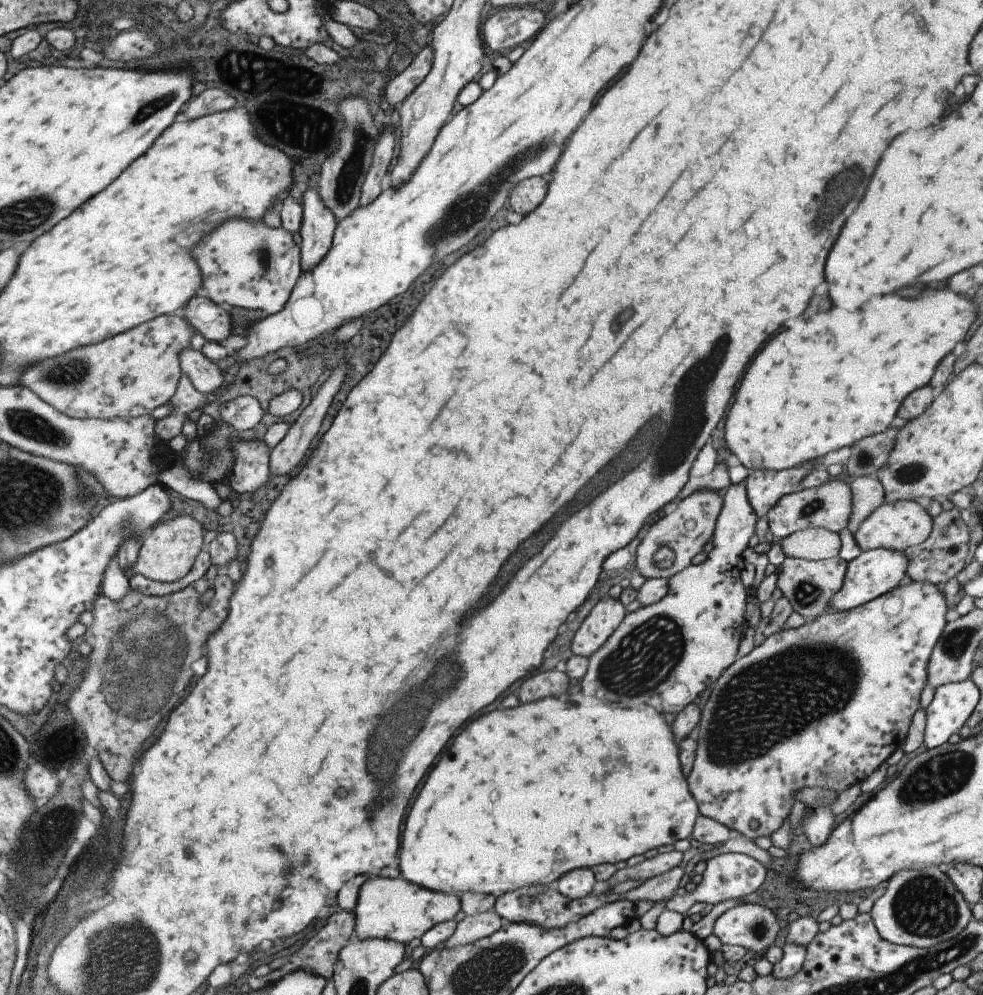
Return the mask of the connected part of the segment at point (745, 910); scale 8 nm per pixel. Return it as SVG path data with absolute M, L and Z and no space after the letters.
M750 902L724 911L713 926L722 945L740 945L754 952L776 944L779 930L777 916L769 908Z

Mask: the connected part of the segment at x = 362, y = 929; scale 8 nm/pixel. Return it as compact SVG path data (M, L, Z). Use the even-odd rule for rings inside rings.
M402 876L374 877L364 882L359 890L355 914L355 934L359 939L390 939L408 944L435 924L450 920L461 910L461 897L424 889Z

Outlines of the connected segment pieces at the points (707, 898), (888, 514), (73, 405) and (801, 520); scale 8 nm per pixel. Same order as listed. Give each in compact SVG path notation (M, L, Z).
M724 853L717 855L705 862L700 868L703 874L702 881L696 885L696 889L683 896L675 895L666 903L665 909L677 912L685 916L695 902L718 904L728 899L745 898L755 893L766 878L766 867L758 860L743 853Z
M902 499L893 503L882 503L879 507L876 507L876 510L873 510L872 514L862 521L853 537L862 551L872 549L905 551L908 547L914 548L922 544L930 536L932 527L933 518L928 515L928 512L924 508L920 507L916 501Z
M175 314L160 315L154 320L139 324L124 334L118 334L91 345L66 352L64 356L42 359L32 363L22 374L19 384L29 388L58 412L76 419L134 418L151 412L166 404L174 396L181 371L180 355L190 348L196 330L184 318Z
M833 480L820 486L801 489L798 492L787 494L767 512L770 537L779 540L796 531L823 528L839 533L847 528L853 509L851 485L842 480Z

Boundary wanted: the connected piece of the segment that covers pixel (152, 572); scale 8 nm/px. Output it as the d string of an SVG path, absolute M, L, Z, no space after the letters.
M178 516L156 525L140 542L137 559L130 569L124 571L124 574L128 578L134 574L142 574L156 582L174 582L184 578L194 566L196 556L202 550L203 534L201 524L189 516Z

